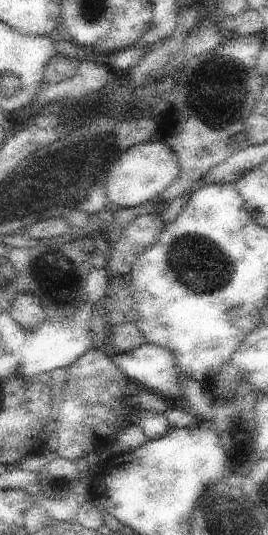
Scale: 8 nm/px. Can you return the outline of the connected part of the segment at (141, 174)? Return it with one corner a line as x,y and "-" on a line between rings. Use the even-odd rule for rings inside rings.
164,141
135,144
125,150
110,166
104,183
107,200
120,209
140,206
163,193
179,177
179,172
175,152

